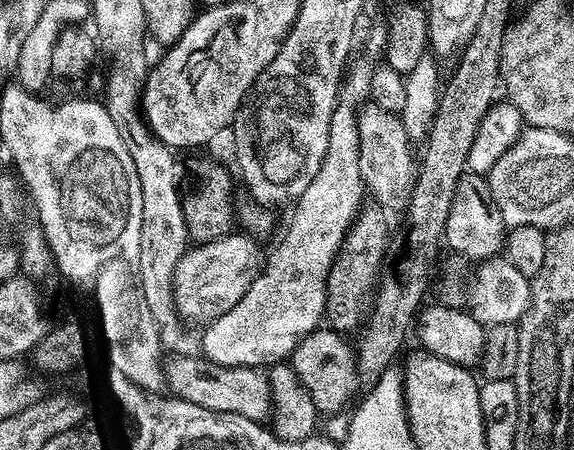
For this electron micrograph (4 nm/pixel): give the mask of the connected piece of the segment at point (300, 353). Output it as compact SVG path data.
M317 329L305 335L304 340L297 345L290 356L313 404L321 412L340 411L348 402L351 404L357 398L356 390L360 387L362 371L358 366L357 352L344 339L347 338L341 332Z

